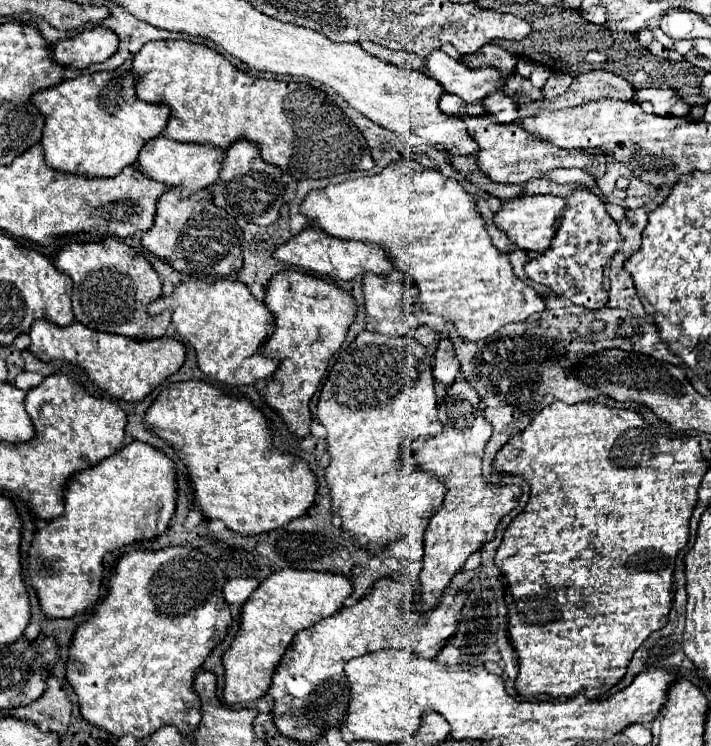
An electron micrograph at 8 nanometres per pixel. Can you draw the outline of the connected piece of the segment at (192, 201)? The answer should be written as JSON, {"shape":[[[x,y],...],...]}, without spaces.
{"shape":[[[178,188],[166,190],[156,204],[154,226],[144,232],[140,244],[176,272],[194,278],[228,278],[242,268],[242,230],[226,210],[214,206],[210,190],[200,190],[188,200],[180,196]]]}

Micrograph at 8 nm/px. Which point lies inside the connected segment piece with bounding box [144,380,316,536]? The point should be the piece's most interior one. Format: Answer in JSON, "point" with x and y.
{"point":[240,478]}

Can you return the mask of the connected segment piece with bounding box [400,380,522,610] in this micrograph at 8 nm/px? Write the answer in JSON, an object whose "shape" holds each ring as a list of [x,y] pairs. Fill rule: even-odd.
{"shape":[[[456,380],[452,386],[448,386],[446,396],[438,406],[438,418],[440,418],[440,422],[444,426],[442,434],[438,434],[434,438],[414,440],[414,442],[406,444],[400,450],[404,456],[414,458],[416,464],[420,466],[420,470],[424,470],[430,476],[438,478],[446,488],[446,496],[444,496],[444,500],[440,504],[438,512],[432,516],[432,520],[430,520],[430,524],[426,528],[426,536],[424,536],[424,558],[422,558],[422,570],[420,570],[420,584],[422,584],[422,606],[426,610],[430,610],[430,606],[436,606],[436,602],[440,600],[444,588],[454,578],[454,574],[464,566],[466,558],[472,552],[484,548],[484,544],[494,538],[494,530],[496,530],[498,522],[510,510],[516,508],[518,498],[522,494],[520,486],[494,486],[494,484],[486,484],[482,480],[480,462],[482,462],[484,446],[492,436],[492,426],[480,416],[480,400],[478,400],[474,388],[468,388],[468,384],[464,380]]]}

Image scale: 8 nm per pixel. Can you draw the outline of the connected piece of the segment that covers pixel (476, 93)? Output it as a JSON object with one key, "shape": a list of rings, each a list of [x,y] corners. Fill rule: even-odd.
{"shape":[[[432,50],[430,56],[424,58],[424,70],[430,78],[438,80],[448,94],[456,94],[464,102],[478,102],[504,84],[504,78],[494,68],[470,70],[442,50]]]}

